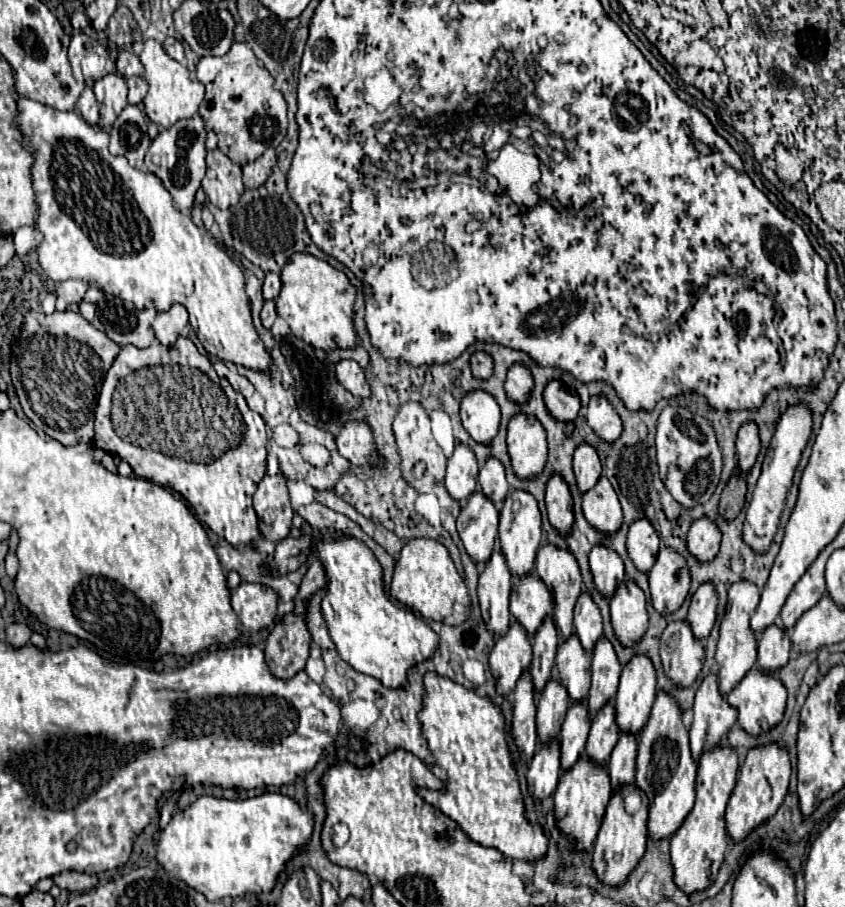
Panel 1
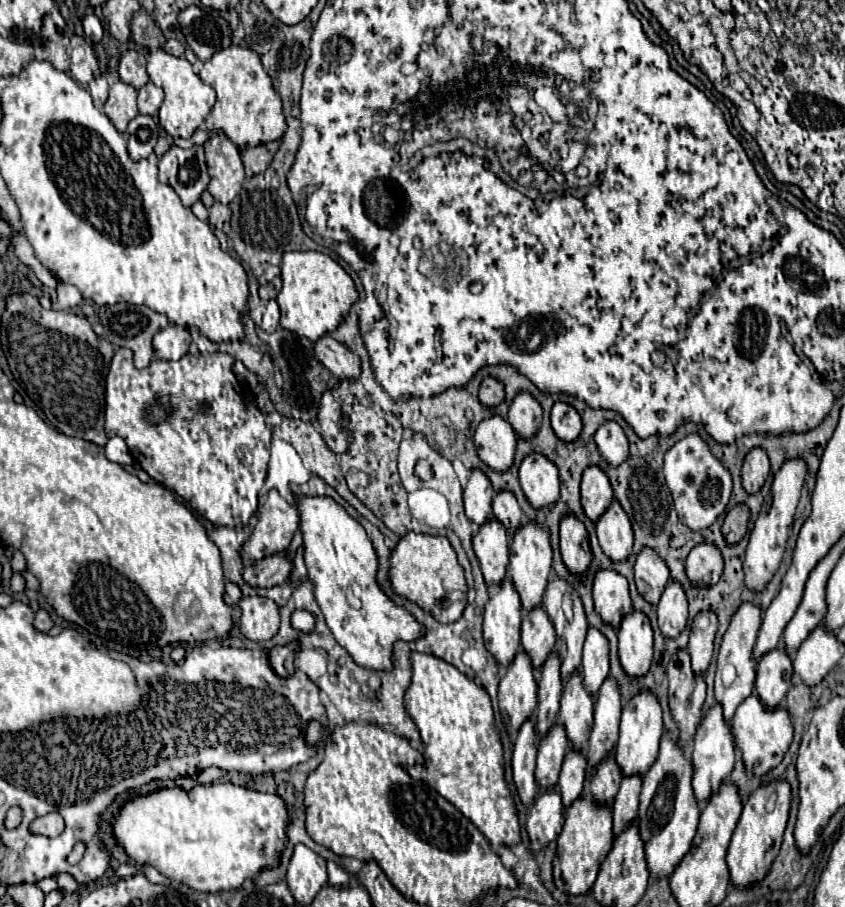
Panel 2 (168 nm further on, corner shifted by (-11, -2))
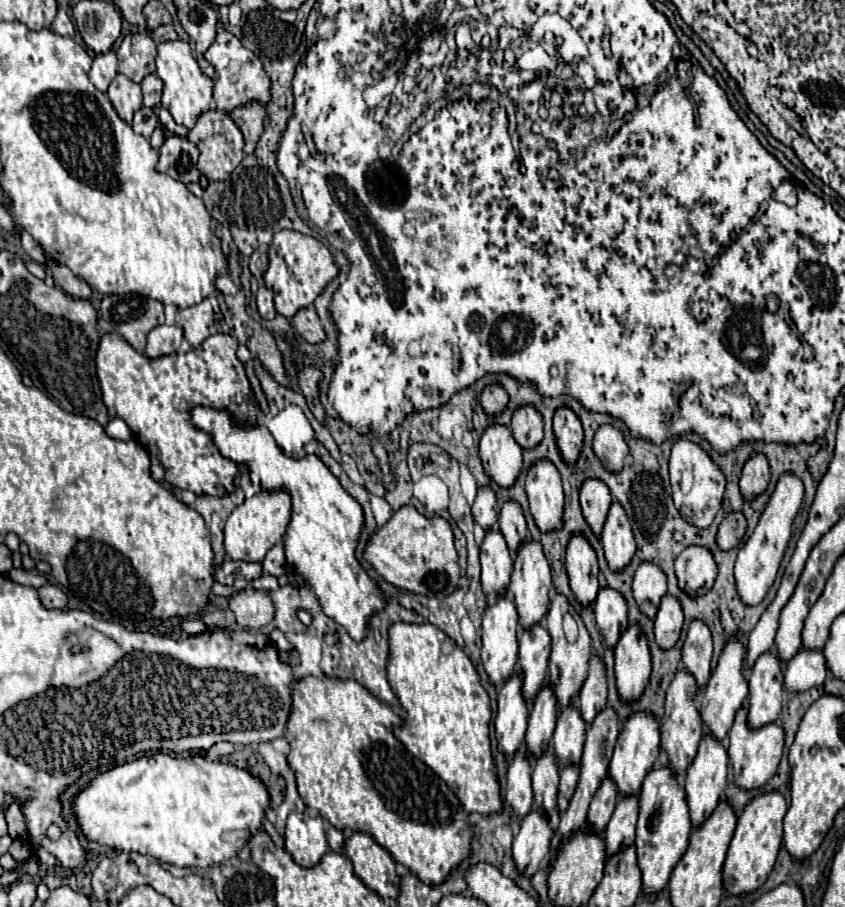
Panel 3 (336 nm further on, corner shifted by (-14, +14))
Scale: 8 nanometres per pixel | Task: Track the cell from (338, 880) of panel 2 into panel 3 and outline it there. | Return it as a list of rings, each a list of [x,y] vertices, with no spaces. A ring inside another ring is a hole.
[[[330,826],[330,828],[326,830],[326,836],[328,836],[330,850],[342,852],[342,848],[344,848],[344,832],[338,830],[338,828],[334,828],[334,826]]]

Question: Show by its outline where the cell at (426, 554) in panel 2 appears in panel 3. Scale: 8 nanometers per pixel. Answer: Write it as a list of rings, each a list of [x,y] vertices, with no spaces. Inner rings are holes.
[[[414,506],[400,508],[388,524],[376,530],[364,550],[364,558],[376,568],[376,572],[386,582],[394,584],[400,590],[438,600],[444,600],[446,596],[458,590],[460,566],[450,524],[440,516],[422,516],[416,512]]]

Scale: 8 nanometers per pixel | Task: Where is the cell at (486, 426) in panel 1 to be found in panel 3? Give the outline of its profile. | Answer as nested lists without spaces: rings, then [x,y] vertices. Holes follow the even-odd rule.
[[[490,424],[480,436],[480,458],[486,474],[508,488],[522,468],[522,448],[504,424]]]

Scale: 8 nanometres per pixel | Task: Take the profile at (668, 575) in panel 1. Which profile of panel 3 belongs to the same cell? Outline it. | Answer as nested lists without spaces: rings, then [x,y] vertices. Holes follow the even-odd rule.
[[[666,594],[660,602],[656,620],[654,620],[654,634],[660,648],[672,648],[680,636],[684,624],[684,614],[678,598]]]

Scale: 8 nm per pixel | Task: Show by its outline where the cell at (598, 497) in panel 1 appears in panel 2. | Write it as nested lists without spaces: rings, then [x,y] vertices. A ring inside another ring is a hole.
[[[617,500],[611,502],[607,512],[597,522],[597,538],[603,554],[613,562],[627,560],[633,548],[633,530],[627,514]]]

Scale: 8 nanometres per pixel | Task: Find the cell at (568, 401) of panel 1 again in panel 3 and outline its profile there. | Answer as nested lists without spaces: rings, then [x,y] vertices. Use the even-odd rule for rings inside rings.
[[[560,406],[554,414],[554,436],[564,460],[568,460],[568,464],[576,460],[582,448],[584,430],[580,418],[568,406]]]

